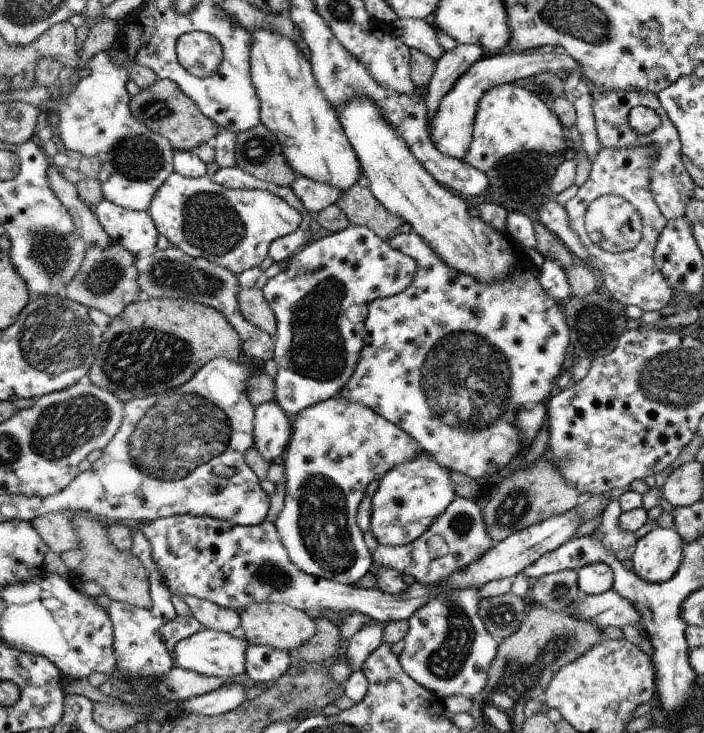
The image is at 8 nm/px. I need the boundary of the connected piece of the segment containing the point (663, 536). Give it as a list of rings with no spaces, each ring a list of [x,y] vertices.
[[[654,528],[636,543],[632,572],[646,582],[670,580],[683,563],[683,542],[676,528]]]

